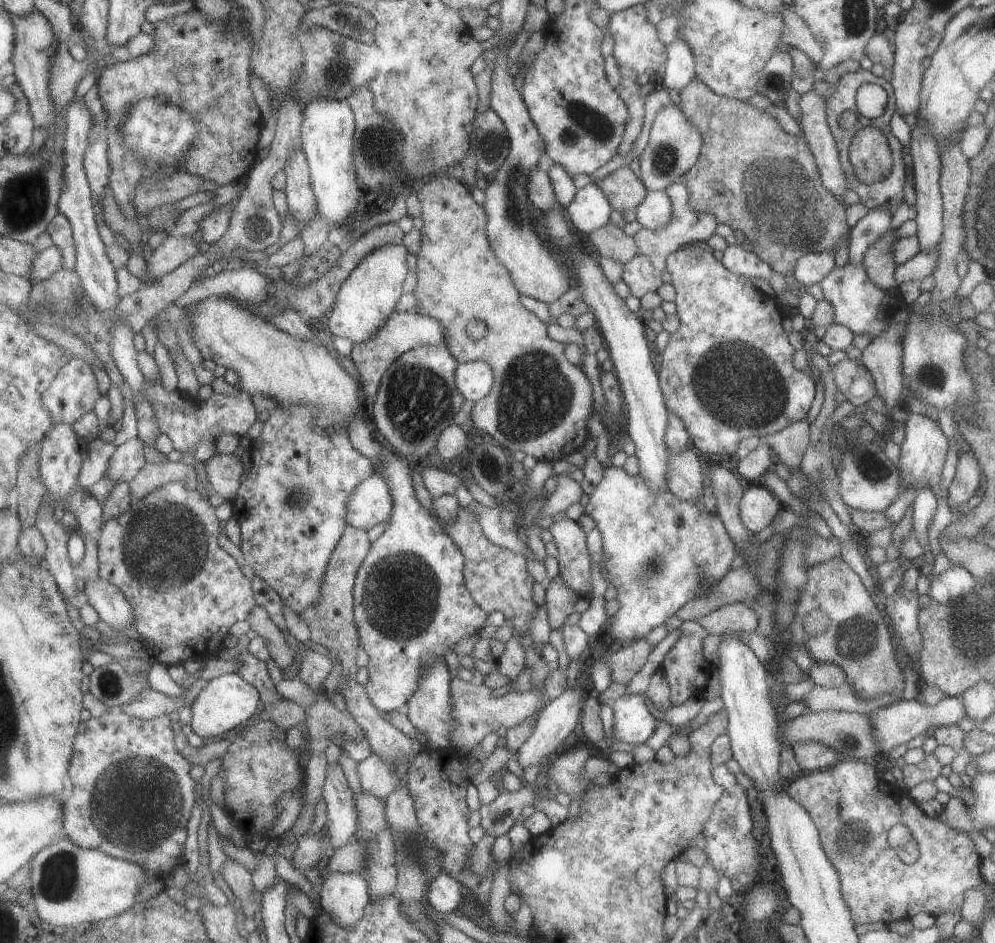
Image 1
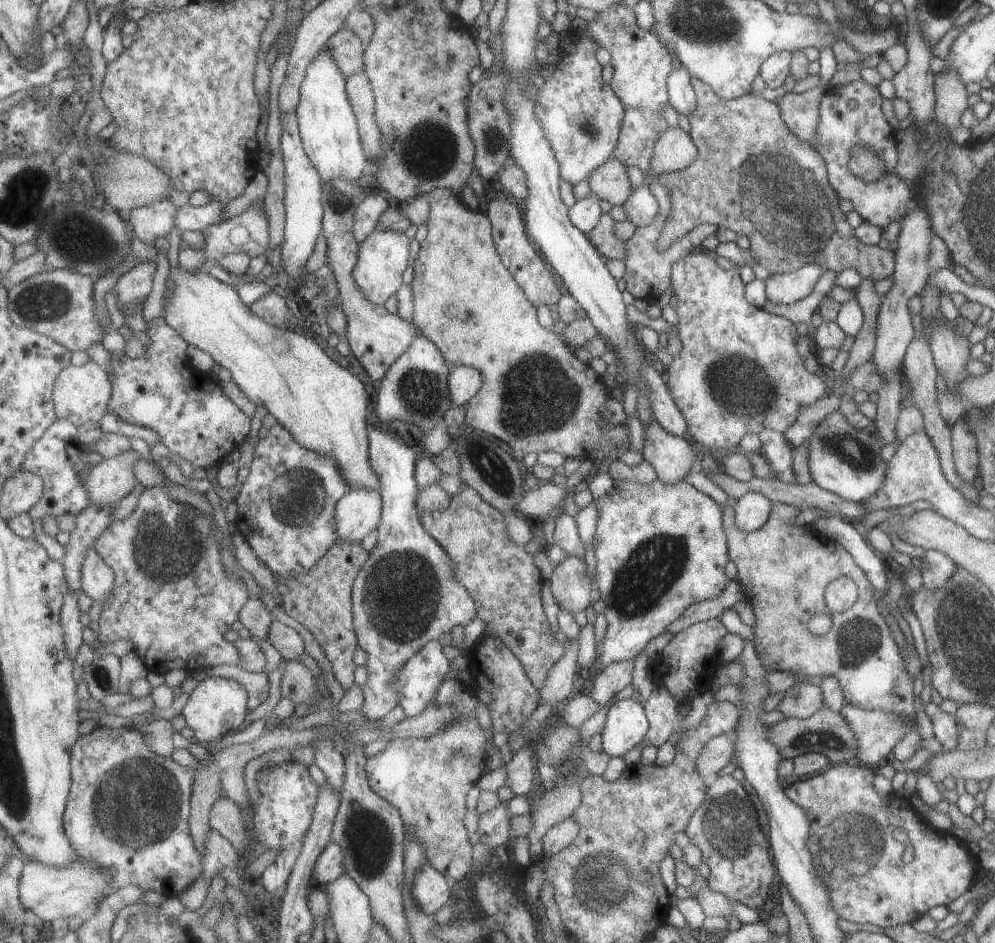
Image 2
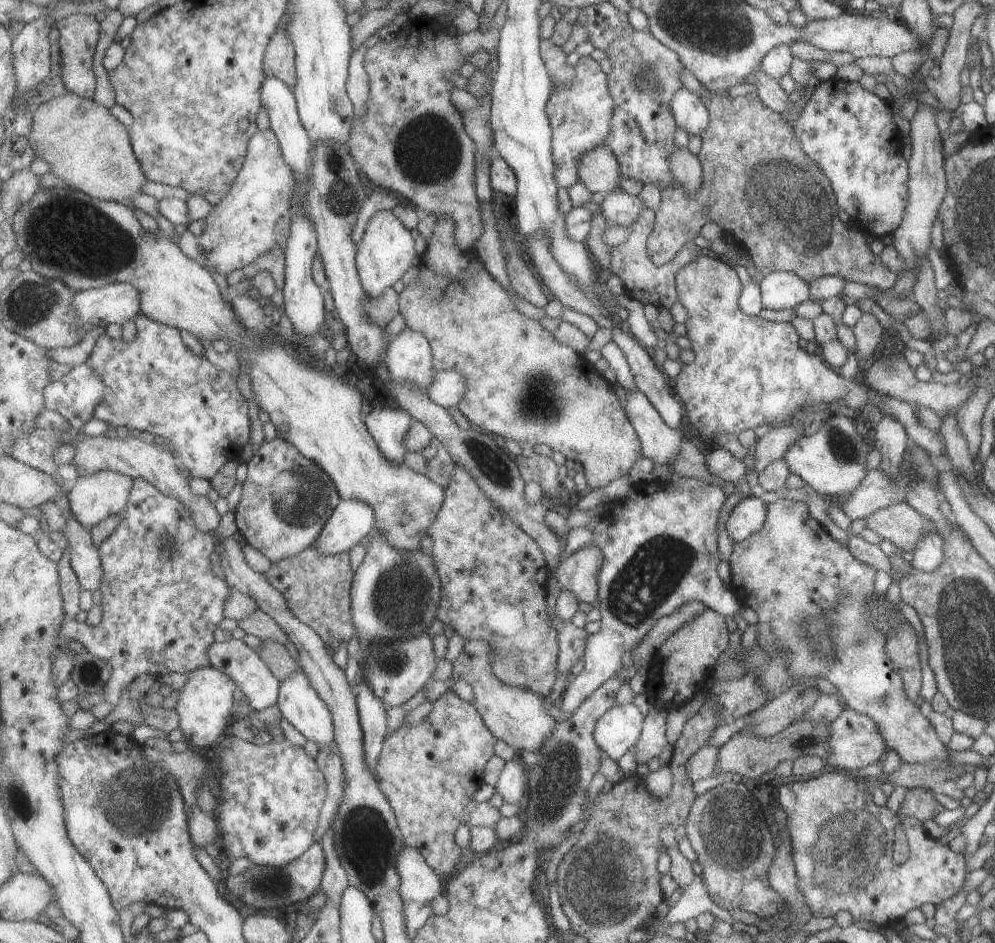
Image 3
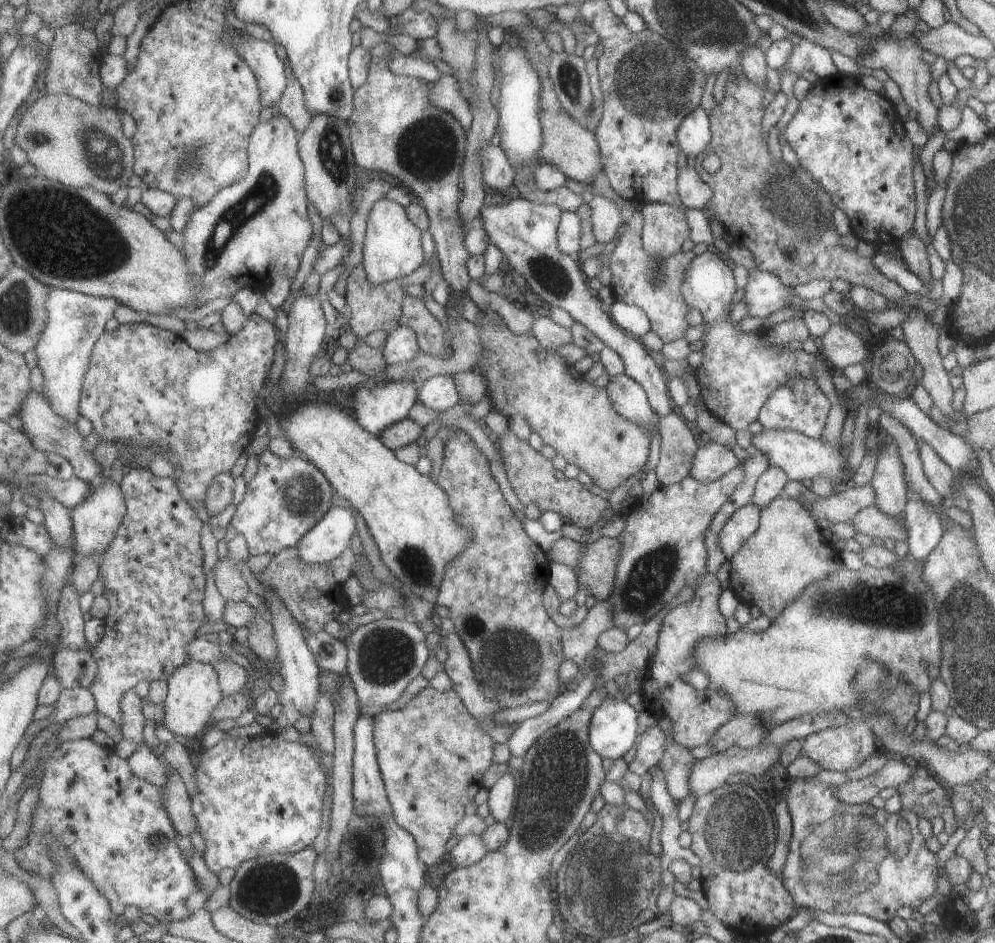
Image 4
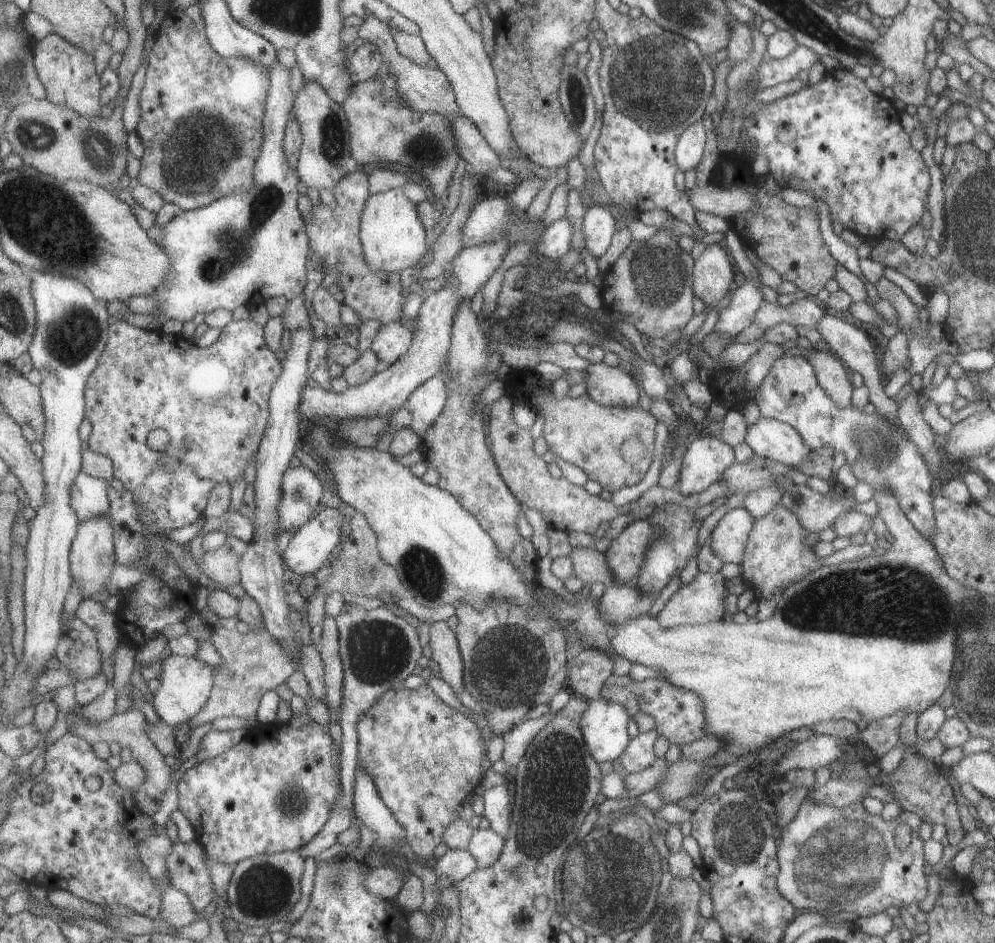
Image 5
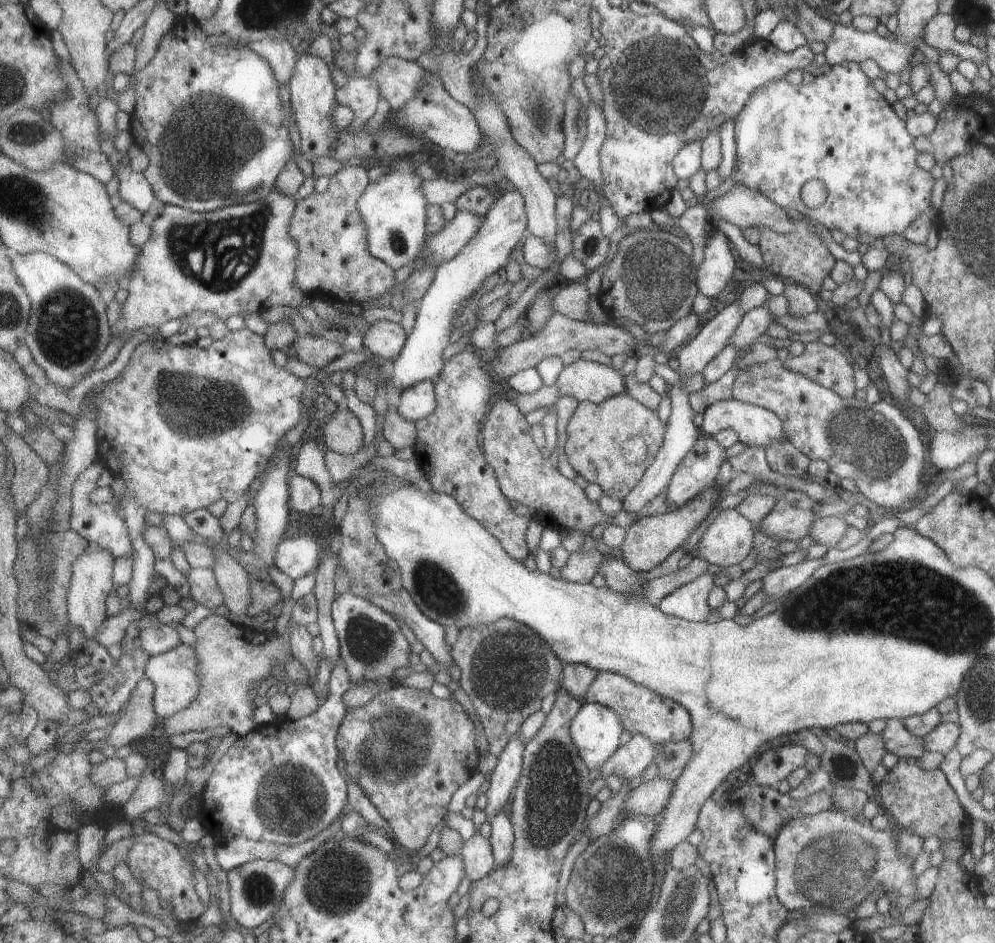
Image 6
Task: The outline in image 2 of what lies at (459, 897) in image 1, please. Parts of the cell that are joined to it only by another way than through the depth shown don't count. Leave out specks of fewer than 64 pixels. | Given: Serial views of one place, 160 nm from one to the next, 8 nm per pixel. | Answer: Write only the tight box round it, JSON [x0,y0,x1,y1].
[413,862,454,915]

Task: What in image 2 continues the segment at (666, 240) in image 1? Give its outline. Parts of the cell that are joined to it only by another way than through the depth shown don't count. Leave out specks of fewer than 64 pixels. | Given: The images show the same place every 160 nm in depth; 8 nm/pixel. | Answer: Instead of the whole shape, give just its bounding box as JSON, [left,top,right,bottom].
[623,182,717,301]

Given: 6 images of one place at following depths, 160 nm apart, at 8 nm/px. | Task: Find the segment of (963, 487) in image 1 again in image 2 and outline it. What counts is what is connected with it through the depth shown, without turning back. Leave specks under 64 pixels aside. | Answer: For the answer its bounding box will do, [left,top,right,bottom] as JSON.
[950,419,978,483]

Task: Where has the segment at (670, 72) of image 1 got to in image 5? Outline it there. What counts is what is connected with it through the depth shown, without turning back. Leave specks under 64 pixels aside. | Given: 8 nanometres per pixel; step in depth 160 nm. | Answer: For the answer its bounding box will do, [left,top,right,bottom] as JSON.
[676,121,707,172]

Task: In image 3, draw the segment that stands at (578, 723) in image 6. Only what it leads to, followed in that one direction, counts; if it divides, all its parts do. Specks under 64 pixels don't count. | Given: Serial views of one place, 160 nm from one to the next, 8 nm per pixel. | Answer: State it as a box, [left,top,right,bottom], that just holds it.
[595,703,646,761]

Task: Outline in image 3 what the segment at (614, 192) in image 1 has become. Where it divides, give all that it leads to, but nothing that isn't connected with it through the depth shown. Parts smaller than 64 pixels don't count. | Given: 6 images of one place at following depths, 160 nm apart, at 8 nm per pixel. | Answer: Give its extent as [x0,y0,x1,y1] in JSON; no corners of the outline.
[578,144,623,196]

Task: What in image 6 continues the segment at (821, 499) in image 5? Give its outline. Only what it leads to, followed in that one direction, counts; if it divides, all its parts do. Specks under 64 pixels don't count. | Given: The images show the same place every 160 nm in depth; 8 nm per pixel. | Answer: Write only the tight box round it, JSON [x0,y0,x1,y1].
[756,489,817,541]

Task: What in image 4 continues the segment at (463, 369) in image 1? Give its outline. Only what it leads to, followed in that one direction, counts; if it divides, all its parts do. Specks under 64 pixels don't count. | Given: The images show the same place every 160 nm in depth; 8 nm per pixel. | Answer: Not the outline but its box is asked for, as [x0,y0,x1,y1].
[418,375,462,411]

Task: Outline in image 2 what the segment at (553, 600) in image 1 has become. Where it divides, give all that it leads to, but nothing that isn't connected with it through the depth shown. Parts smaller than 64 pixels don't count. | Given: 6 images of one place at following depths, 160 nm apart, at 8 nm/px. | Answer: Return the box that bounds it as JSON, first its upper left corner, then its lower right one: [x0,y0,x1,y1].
[550,556,595,614]

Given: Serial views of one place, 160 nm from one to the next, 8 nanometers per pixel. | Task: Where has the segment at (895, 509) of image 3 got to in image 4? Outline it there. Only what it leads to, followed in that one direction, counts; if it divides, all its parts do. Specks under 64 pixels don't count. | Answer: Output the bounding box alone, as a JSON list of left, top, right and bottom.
[847,505,905,541]

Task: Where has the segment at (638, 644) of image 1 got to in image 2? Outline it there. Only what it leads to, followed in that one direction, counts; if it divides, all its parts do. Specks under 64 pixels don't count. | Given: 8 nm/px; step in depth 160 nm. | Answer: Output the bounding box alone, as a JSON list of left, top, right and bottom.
[587,659,635,707]

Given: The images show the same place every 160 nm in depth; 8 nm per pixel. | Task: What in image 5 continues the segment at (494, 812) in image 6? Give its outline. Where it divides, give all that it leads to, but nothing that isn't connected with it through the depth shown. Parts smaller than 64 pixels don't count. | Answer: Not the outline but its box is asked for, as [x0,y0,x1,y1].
[503,711,557,782]

